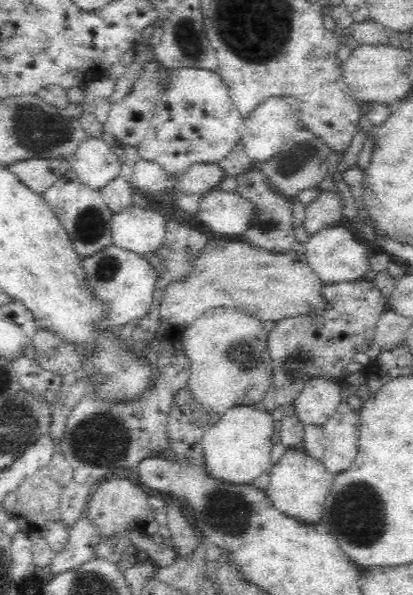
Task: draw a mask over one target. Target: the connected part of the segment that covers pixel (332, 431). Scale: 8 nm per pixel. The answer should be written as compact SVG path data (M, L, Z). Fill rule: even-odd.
M347 402L338 404L336 413L323 425L323 454L321 462L332 473L344 471L358 449L358 414Z

